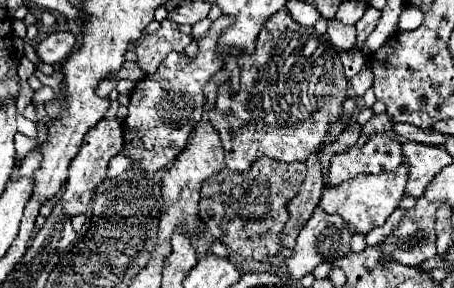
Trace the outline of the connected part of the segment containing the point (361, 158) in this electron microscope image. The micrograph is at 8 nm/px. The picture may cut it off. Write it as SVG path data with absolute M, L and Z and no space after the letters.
M373 135L363 147L349 147L331 159L329 181L337 187L361 173L395 171L403 161L401 143L387 135Z

